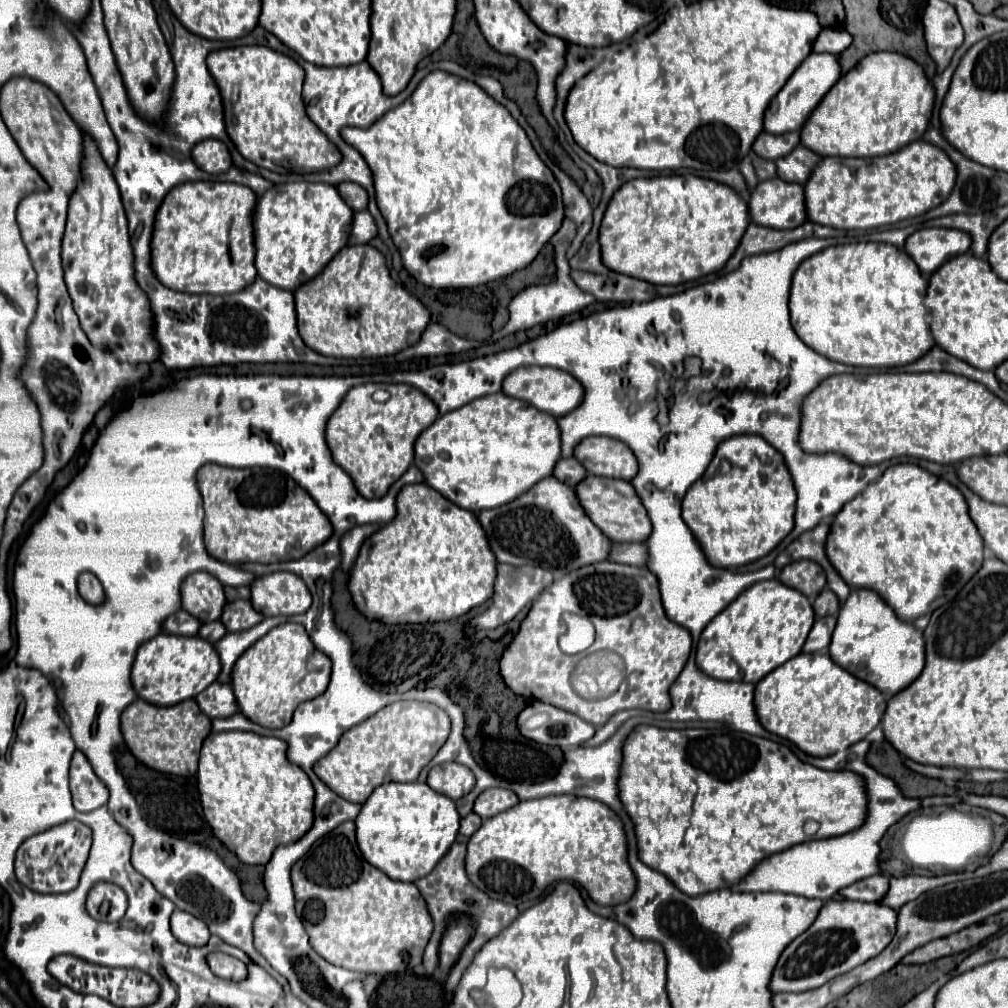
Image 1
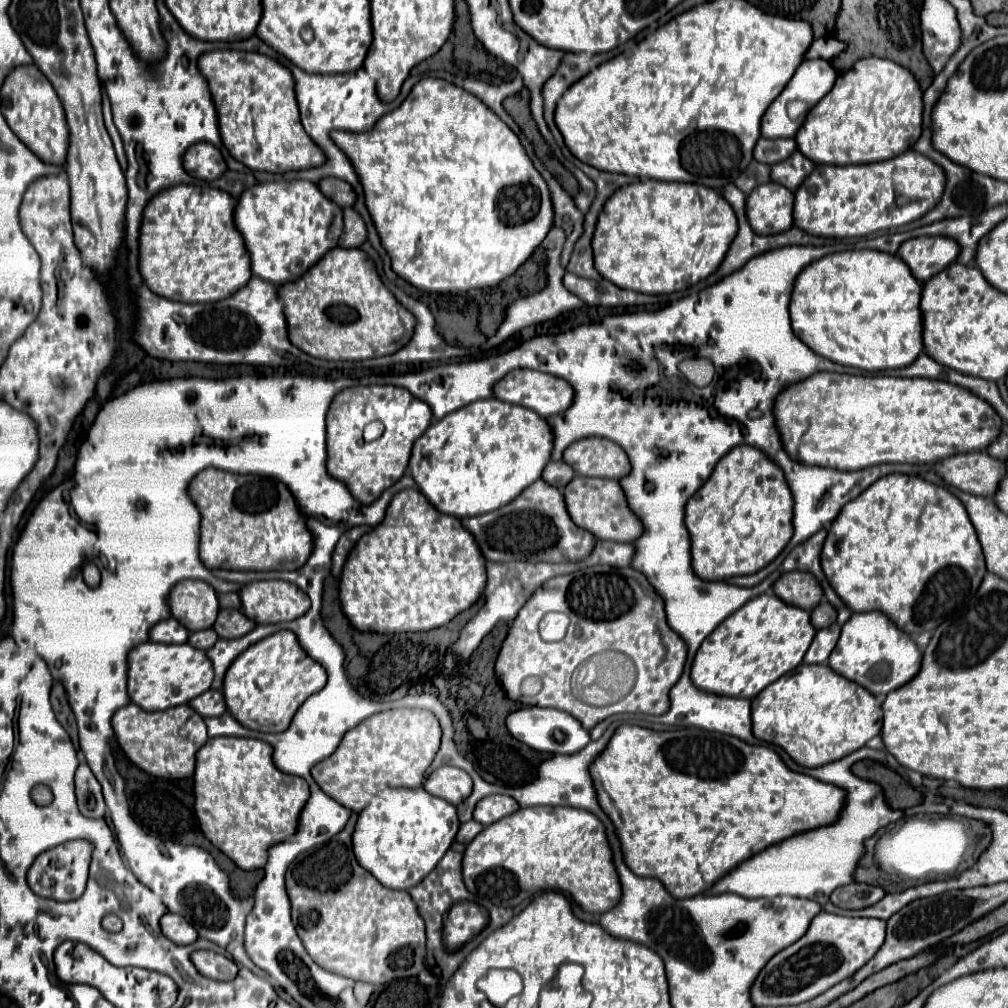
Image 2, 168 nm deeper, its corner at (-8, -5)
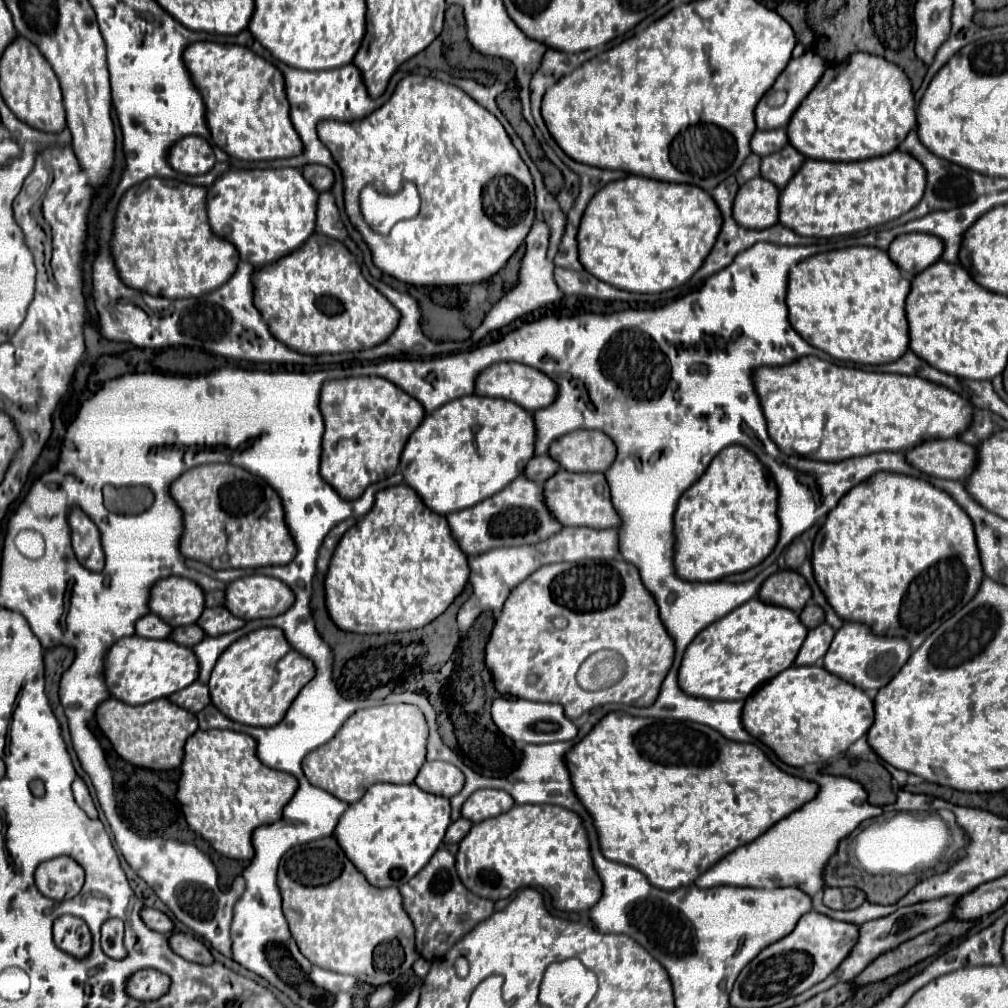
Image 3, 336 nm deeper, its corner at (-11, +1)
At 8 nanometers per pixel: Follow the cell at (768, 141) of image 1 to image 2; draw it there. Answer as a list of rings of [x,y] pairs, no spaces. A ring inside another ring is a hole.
[[[761,137],[753,149],[753,157],[759,163],[779,163],[787,159],[795,151],[795,141],[793,139],[765,139]]]

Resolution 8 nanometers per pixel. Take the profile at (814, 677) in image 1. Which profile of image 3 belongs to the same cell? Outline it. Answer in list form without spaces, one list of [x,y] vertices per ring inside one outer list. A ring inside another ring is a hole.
[[[792,665],[746,699],[742,723],[746,731],[768,745],[780,757],[780,761],[786,765],[802,767],[806,763],[826,763],[828,759],[844,753],[854,741],[864,737],[874,723],[874,703],[862,689],[828,673],[824,667]]]

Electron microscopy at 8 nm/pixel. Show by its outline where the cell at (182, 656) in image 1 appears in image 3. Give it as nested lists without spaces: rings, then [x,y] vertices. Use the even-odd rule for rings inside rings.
[[[138,635],[124,637],[112,645],[110,653],[106,655],[106,683],[112,697],[128,703],[128,705],[144,705],[162,697],[170,697],[172,693],[192,685],[198,679],[198,661],[190,647],[182,647],[170,639],[144,639]]]

